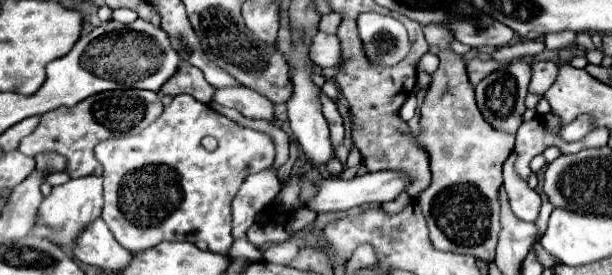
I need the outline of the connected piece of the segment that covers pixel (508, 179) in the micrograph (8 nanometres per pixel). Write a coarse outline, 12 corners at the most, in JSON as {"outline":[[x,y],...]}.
{"outline":[[515,152],[503,164],[513,214],[537,222],[541,196],[515,172]]}

